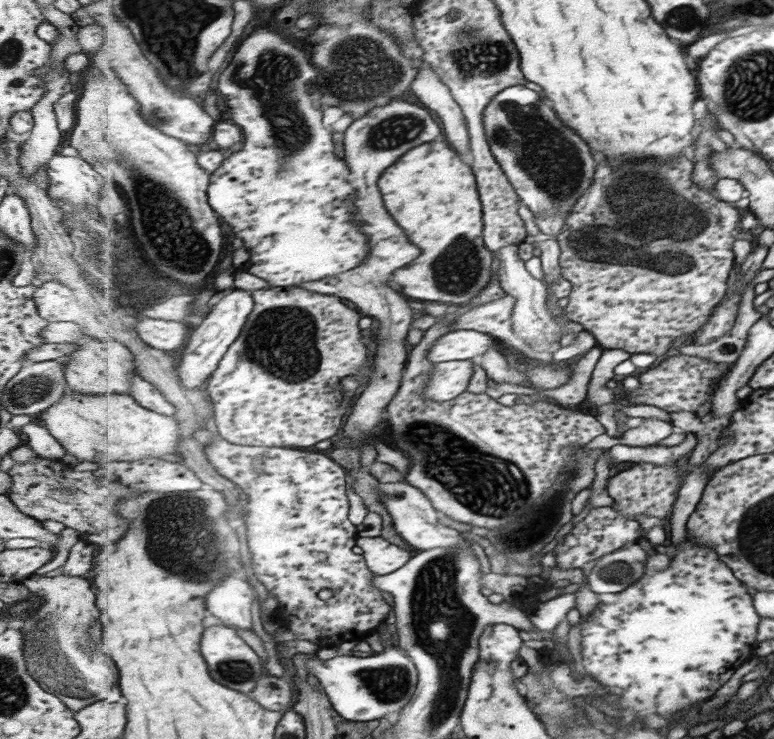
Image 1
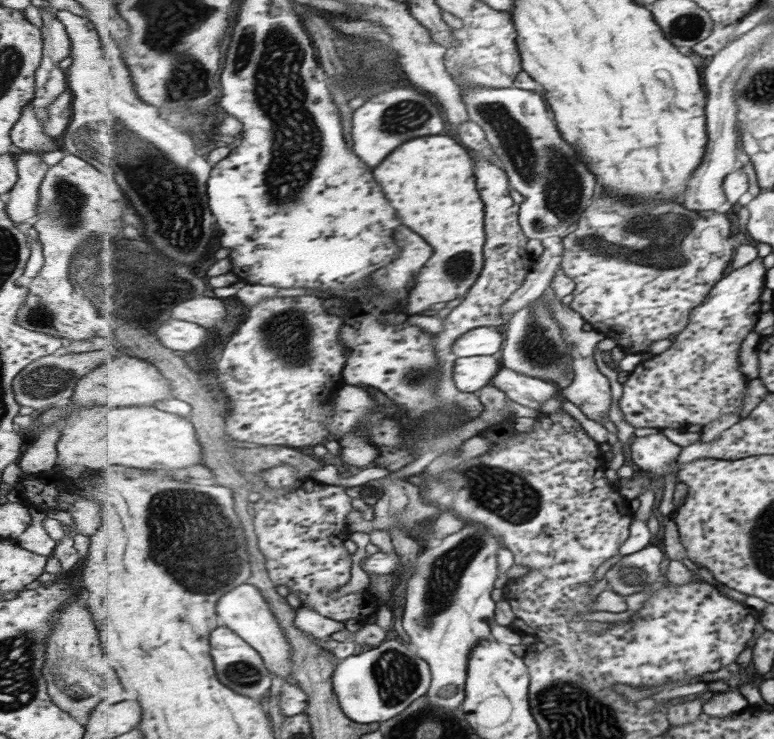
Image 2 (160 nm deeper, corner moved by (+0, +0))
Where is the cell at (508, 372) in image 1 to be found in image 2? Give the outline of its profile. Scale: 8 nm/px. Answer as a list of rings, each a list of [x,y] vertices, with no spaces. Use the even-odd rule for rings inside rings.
[[[502,366],[494,377],[493,385],[508,394],[508,398],[516,403],[534,409],[539,414],[539,408],[551,400],[559,398],[555,383],[550,383],[533,376],[519,374],[510,368]]]

